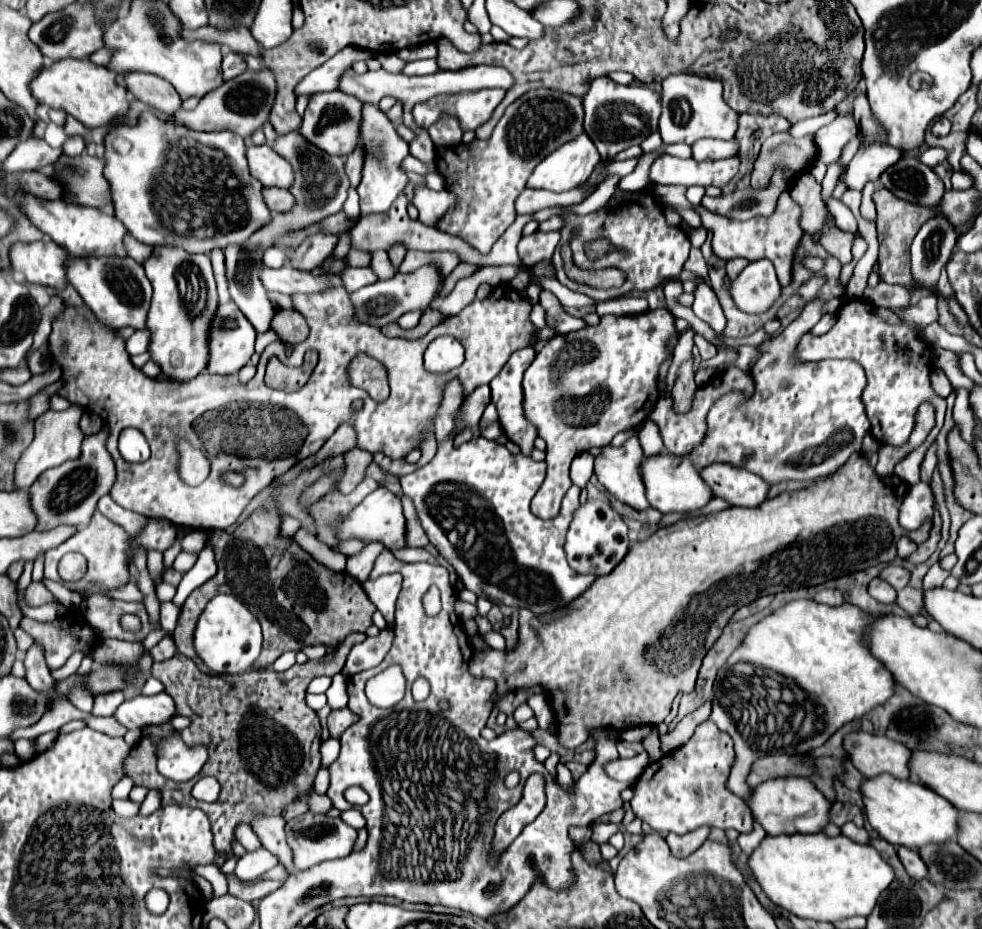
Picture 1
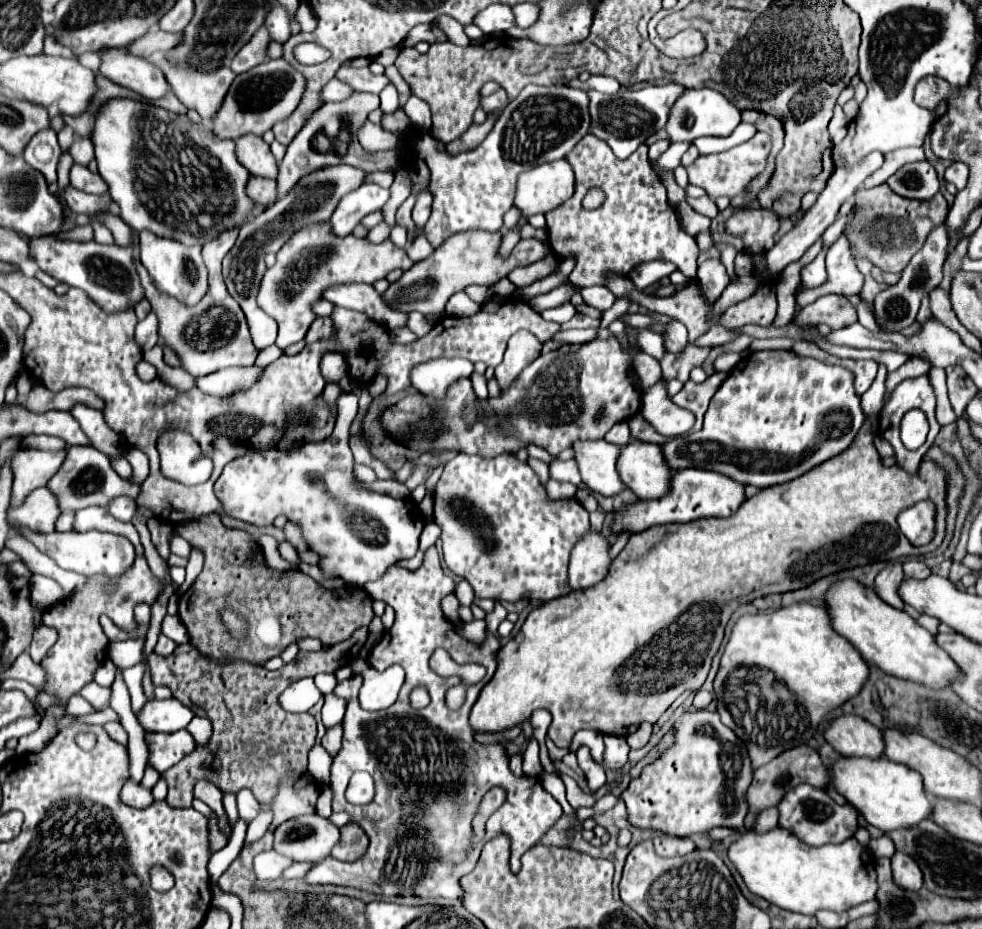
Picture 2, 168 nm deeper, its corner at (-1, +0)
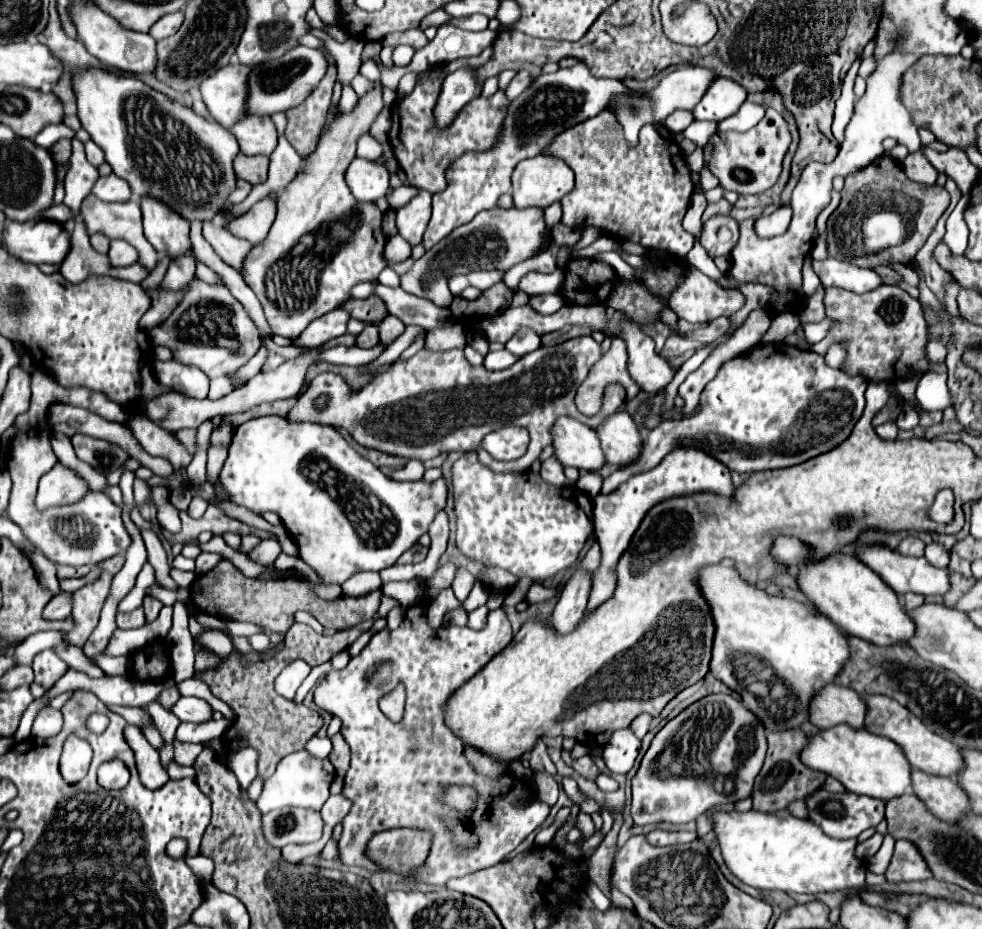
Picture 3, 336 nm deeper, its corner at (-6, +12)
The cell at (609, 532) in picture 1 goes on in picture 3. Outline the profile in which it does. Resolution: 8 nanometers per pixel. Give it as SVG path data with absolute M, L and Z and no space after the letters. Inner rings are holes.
M574 574L564 586L550 618L550 628L558 634L570 634L580 624L580 618L584 616L584 608L588 602L590 578L590 574Z

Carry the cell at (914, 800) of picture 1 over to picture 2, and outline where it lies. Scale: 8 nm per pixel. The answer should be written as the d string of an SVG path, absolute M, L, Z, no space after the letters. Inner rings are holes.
M841 758L835 762L831 778L837 792L845 796L847 802L853 804L871 826L885 834L891 830L913 828L925 818L931 818L933 806L925 792L921 774L903 764L891 762L889 758L879 758L879 762L871 762L869 758Z

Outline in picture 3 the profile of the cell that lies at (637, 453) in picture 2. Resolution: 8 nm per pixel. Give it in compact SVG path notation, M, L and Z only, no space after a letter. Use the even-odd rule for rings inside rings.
M622 408L604 420L596 428L596 434L600 438L606 460L614 466L624 466L636 460L640 454L642 434L638 430L638 424Z

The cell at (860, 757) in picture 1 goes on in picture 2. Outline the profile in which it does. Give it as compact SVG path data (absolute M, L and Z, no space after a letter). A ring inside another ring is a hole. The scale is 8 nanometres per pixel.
M841 716L825 730L825 740L845 758L885 756L883 732L859 716Z

